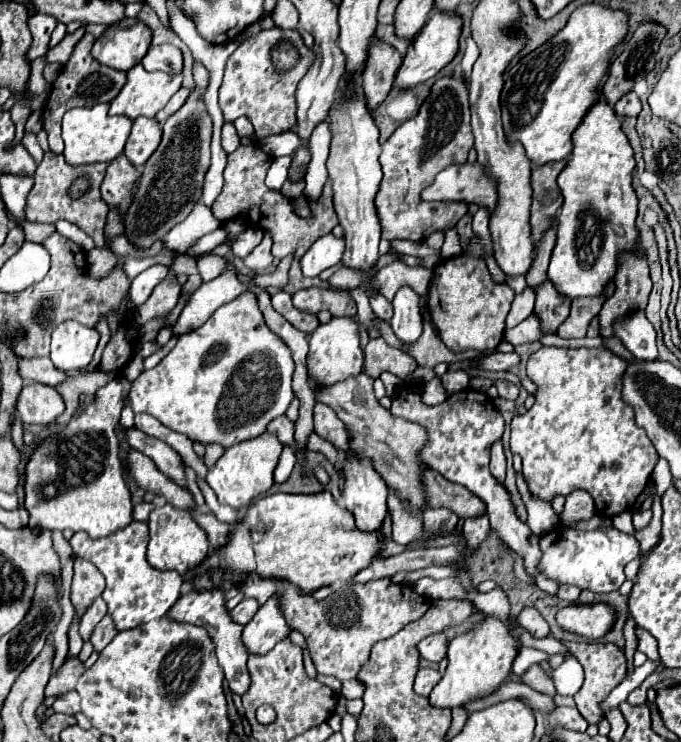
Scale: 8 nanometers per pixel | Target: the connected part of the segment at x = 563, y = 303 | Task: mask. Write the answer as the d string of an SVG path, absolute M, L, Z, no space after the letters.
M544 280L542 284L538 284L534 312L542 318L542 330L556 332L570 314L570 302L572 300L566 300L566 296L558 296L552 280Z

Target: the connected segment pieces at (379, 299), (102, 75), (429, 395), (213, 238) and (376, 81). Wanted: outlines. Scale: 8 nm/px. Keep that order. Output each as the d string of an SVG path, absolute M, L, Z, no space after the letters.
M378 292L378 296L370 296L370 306L378 318L382 318L382 320L392 318L392 304L380 292Z
M84 34L84 38L76 44L70 60L64 64L60 76L52 84L52 92L48 96L48 102L46 102L46 108L42 114L42 128L48 134L48 142L50 142L52 152L62 154L62 150L64 150L64 142L60 136L60 120L68 110L78 108L78 106L94 106L94 104L110 102L110 100L114 100L114 96L118 96L118 92L126 84L126 72L108 68L90 56L90 48L92 48L94 40L96 38L92 34Z
M434 376L430 382L426 382L426 386L424 386L424 402L426 404L440 404L446 398L448 398L448 392L446 392L440 376Z
M218 228L216 232L210 232L206 236L202 236L194 246L190 246L190 256L198 256L198 254L206 254L206 252L212 252L220 242L226 240L226 232L222 228Z
M372 38L366 68L360 76L370 110L376 108L388 96L400 64L402 56L398 50L394 50L390 44L382 44L378 38Z

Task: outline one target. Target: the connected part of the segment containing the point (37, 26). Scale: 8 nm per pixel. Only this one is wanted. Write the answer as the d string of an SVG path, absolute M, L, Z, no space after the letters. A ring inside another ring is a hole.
M32 14L28 20L30 32L32 32L32 48L28 52L28 60L34 60L38 56L44 56L48 52L48 42L52 36L52 30L56 28L56 20L46 14Z

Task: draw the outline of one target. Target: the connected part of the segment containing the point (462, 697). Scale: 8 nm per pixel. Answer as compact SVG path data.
M488 616L482 624L474 626L472 632L458 636L450 642L448 646L448 668L446 674L442 676L440 684L434 686L430 694L430 704L438 708L464 708L470 700L482 698L492 694L502 686L502 682L508 678L512 670L514 658L488 658L492 654L516 654L518 652L518 642L510 634L510 624L504 624L502 620Z

